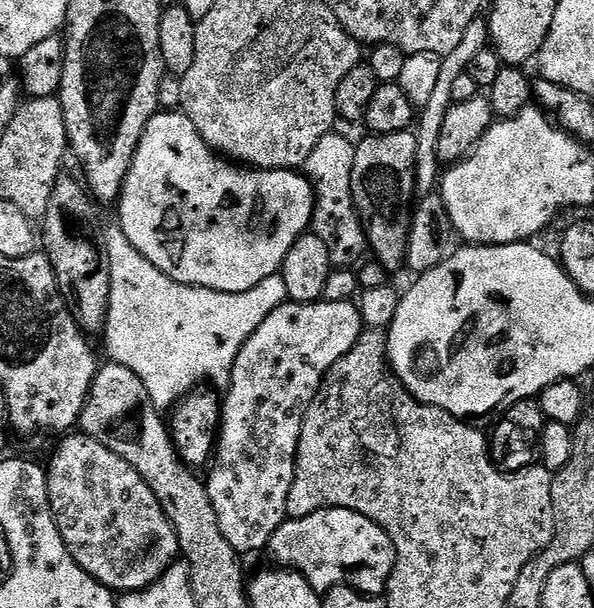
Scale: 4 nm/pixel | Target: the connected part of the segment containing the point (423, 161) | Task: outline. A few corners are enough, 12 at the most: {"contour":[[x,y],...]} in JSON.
{"contour":[[487,23],[466,26],[441,59],[437,88],[414,128],[417,193],[437,191],[438,137],[453,106],[450,89],[478,50],[489,47]]}

